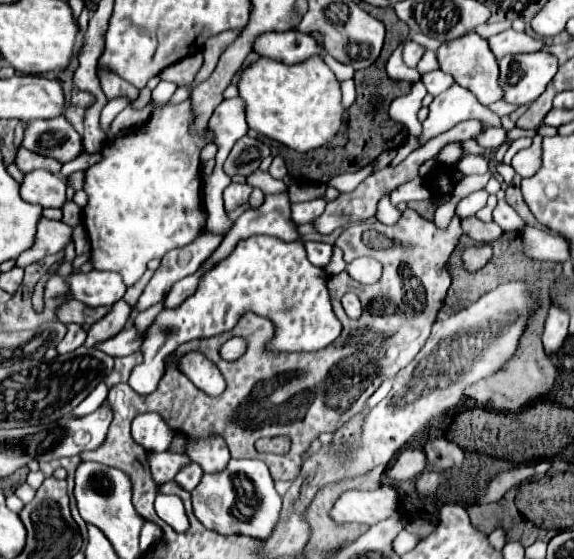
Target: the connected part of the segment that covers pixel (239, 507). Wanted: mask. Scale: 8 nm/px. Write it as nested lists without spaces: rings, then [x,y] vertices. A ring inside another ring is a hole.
[[[230,460],[228,468],[220,474],[204,474],[202,482],[191,492],[192,508],[196,518],[202,522],[204,528],[214,530],[218,534],[230,536],[230,534],[244,534],[260,540],[268,540],[280,520],[282,510],[282,498],[274,490],[274,482],[270,478],[268,466],[262,460]]]

